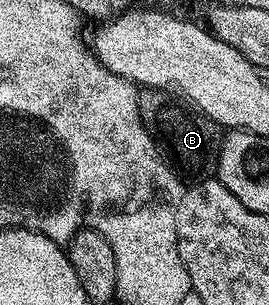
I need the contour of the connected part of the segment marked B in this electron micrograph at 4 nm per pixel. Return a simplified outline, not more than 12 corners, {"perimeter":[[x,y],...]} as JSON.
{"perimeter":[[141,87],[146,130],[175,171],[217,175],[222,129],[162,88]]}

